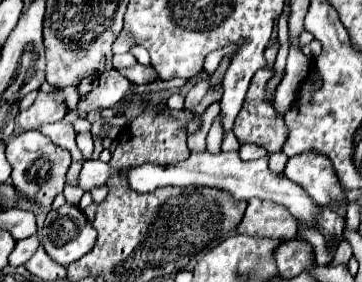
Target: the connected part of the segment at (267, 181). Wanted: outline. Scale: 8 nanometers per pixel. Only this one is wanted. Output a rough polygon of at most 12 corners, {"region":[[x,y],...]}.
{"region":[[201,151],[175,165],[151,163],[127,173],[131,189],[219,187],[285,205],[317,229],[321,207],[267,157]]}

